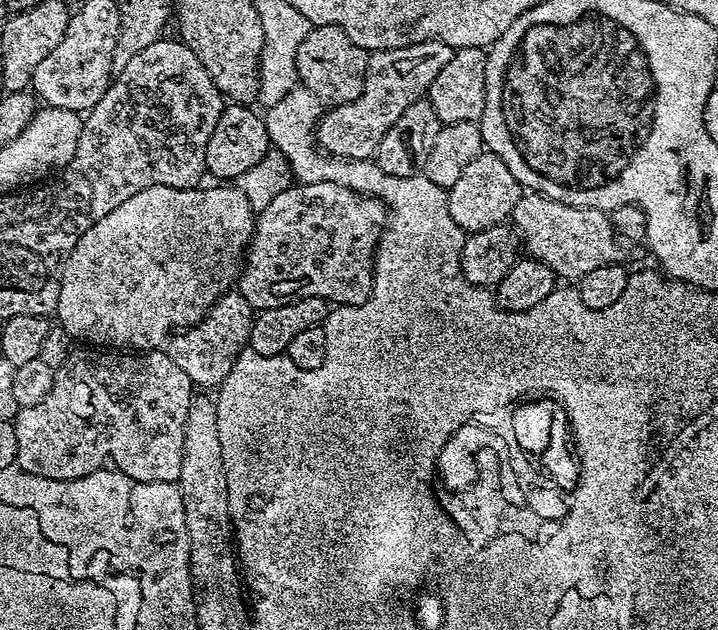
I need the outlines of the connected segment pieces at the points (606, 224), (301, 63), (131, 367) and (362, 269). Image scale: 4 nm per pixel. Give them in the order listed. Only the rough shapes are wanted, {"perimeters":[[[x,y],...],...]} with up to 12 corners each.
{"perimeters":[[[525,191],[510,220],[529,257],[580,281],[628,262],[609,213]],[[315,25],[296,74],[325,105],[352,104],[369,49],[347,28]],[[76,346],[15,418],[15,467],[176,484],[192,379]],[[293,183],[259,209],[253,310],[366,302],[386,206]]]}

